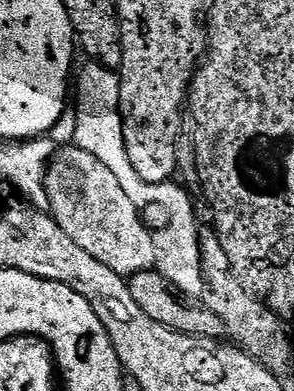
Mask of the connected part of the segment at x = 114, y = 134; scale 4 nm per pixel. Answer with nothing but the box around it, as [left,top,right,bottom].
[73,61,204,297]

